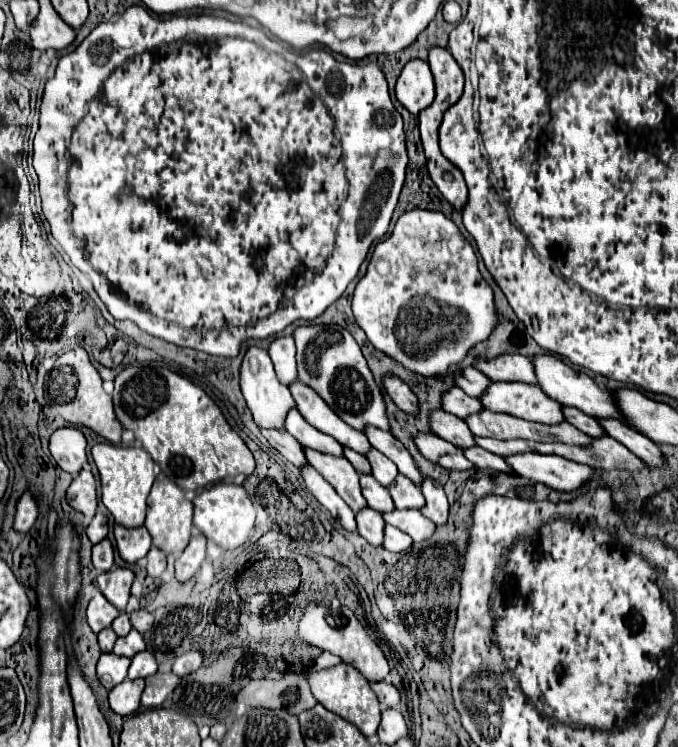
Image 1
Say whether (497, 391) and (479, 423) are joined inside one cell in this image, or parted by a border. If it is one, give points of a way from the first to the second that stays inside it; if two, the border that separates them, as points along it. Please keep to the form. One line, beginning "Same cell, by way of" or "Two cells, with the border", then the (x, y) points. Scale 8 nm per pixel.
Two cells, with the border (483, 409), (489, 409), (493, 412), (498, 413), (510, 414), (511, 416), (522, 418), (526, 421), (540, 422), (546, 425), (557, 425), (564, 421)

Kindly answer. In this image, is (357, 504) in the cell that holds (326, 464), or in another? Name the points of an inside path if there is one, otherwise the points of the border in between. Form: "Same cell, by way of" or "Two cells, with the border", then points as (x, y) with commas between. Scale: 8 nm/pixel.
Same cell, by way of (353, 504)

